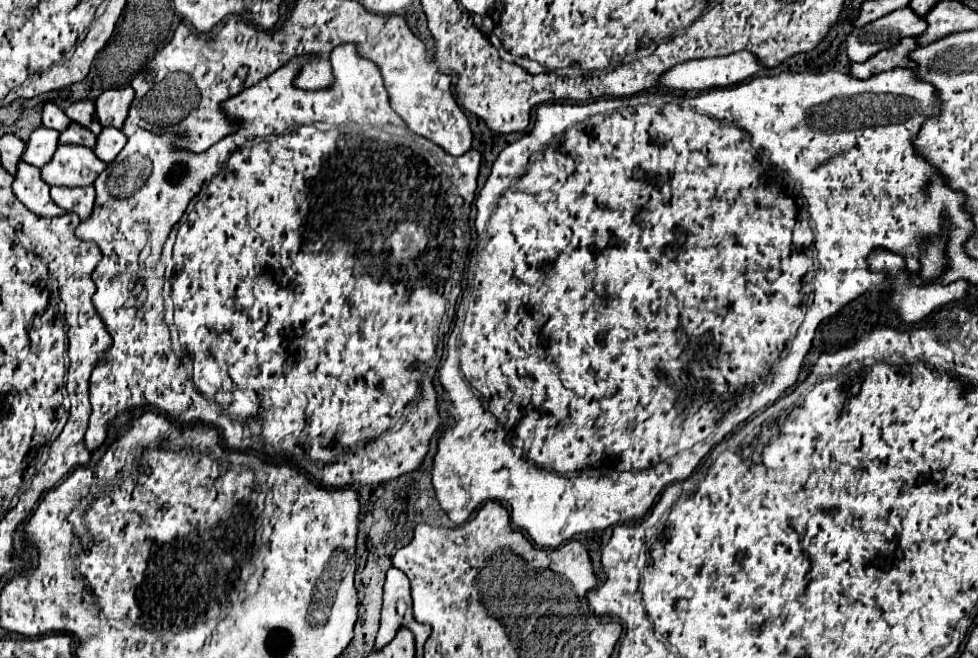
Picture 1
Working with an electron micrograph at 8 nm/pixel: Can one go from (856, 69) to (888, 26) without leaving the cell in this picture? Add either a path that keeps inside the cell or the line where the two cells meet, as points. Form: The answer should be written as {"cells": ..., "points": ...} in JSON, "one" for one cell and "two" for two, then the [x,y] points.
{"cells":"two","points":[[850,62],[864,63],[875,53],[895,46],[901,39],[907,37],[915,38]]}

